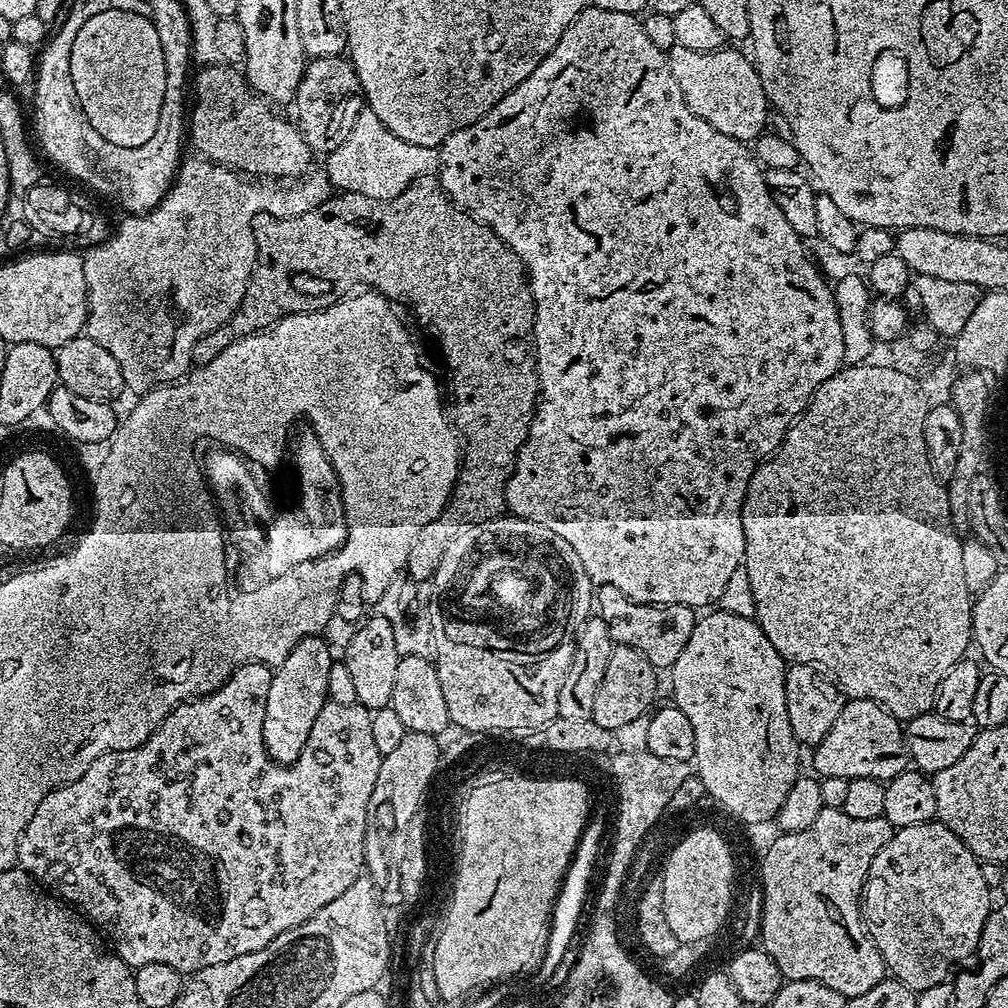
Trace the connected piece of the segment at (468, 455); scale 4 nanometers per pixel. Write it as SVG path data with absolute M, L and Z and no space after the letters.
M436 174L418 177L402 194L389 200L375 200L366 194L358 194L357 192L340 192L329 196L325 204L306 214L301 216L289 215L288 220L275 220L270 213L264 211L257 211L252 220L252 233L256 239L257 266L252 272L248 289L240 303L240 310L232 315L230 321L230 328L236 331L237 337L249 336L251 332L269 327L277 320L282 319L283 316L292 316L295 312L316 312L319 308L325 307L329 303L330 297L320 289L323 284L333 284L340 291L340 294L347 293L351 289L348 288L351 284L360 284L356 286L367 286L369 289L379 292L381 296L388 297L397 305L405 304L416 315L417 322L436 339L436 344L440 347L440 356L444 359L445 366L448 367L448 380L452 383L452 400L456 403L454 427L462 437L462 463L460 475L456 477L456 484L452 488L452 495L448 498L447 506L440 509L438 518L432 519L425 526L428 530L428 572L434 575L435 572L432 571L432 568L438 570L436 560L441 561L446 546L453 541L454 536L459 531L471 524L494 520L505 515L508 503L506 486L510 482L513 472L516 471L516 459L520 456L522 446L528 440L528 435L532 429L532 420L536 417L540 395L540 375L536 373L536 304L535 298L532 296L528 271L524 268L520 256L494 230L477 219L475 215L465 212L463 208L459 208L457 204L453 204L449 200L448 195L444 193L444 187L440 184L439 175Z

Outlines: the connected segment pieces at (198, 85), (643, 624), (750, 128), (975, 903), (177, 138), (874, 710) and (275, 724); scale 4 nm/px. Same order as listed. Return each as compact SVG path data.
M232 66L204 68L200 77L194 80L194 103L190 108L190 144L197 148L199 155L213 164L223 164L249 177L292 176L300 178L313 167L314 153L299 127L291 119L279 116L273 105L248 85L243 71Z
M602 584L594 592L594 608L606 622L606 630L610 634L613 645L625 644L634 650L638 650L658 670L671 669L674 662L678 662L678 654L686 650L686 642L690 642L690 634L694 634L698 616L693 609L684 604L639 604L634 602L622 590L617 590L613 584Z
M676 43L667 52L670 71L682 90L686 105L698 114L698 118L730 138L755 142L765 134L770 124L768 91L762 86L755 63L731 47L725 46L717 52L703 52L686 50L686 46Z
M933 822L895 829L890 842L878 850L870 866L864 895L860 897L860 914L876 949L882 954L885 969L917 993L943 984L959 960L967 956L969 959L975 953L988 913L994 907L993 893L982 879L980 865L981 861L945 824Z
M172 104L172 108L162 108L158 116L159 129L154 132L153 138L144 142L140 152L135 149L124 156L124 164L116 164L120 168L120 176L116 176L116 192L120 192L117 199L119 207L126 208L126 212L133 215L143 215L152 211L163 200L165 193L172 185L182 164L182 148L188 132L176 124L180 120L180 104Z
M849 699L842 706L830 734L815 745L812 764L815 775L823 778L874 778L881 782L892 780L909 767L908 749L905 748L905 729L901 721L891 716L880 704L873 700Z
M307 636L290 654L275 665L273 674L266 684L264 693L264 715L260 725L260 735L267 759L281 765L293 764L302 754L306 742L310 738L310 730L314 730L314 722L318 714L329 703L328 683L330 682L330 666L334 656L328 644L320 636Z

